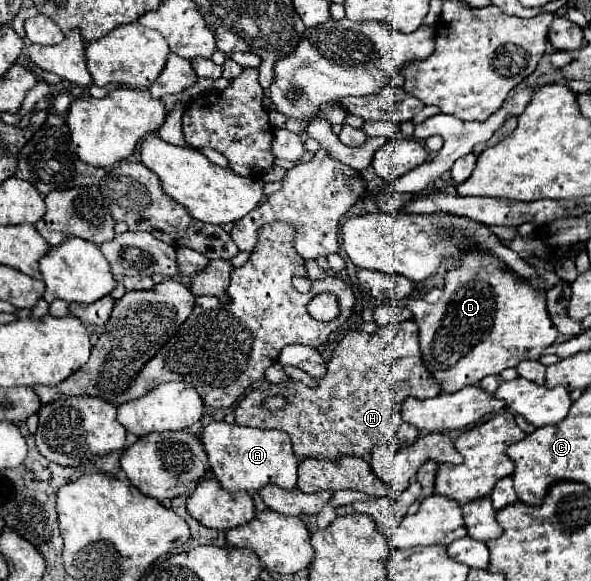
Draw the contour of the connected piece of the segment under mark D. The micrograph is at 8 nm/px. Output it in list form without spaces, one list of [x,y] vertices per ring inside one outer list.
[[[472,249],[472,251],[468,251],[466,255],[462,255],[462,257],[458,259],[458,263],[452,265],[452,267],[446,271],[446,277],[444,277],[444,295],[442,295],[436,303],[426,303],[426,301],[422,301],[422,299],[406,299],[406,301],[402,301],[402,305],[406,305],[406,307],[414,313],[414,321],[416,321],[418,327],[420,327],[420,349],[422,349],[422,363],[424,363],[424,367],[434,375],[434,379],[442,385],[442,389],[444,389],[446,393],[456,393],[456,391],[460,391],[460,389],[466,387],[466,385],[478,385],[486,375],[496,375],[496,373],[500,373],[500,371],[504,371],[504,369],[508,369],[508,367],[516,367],[520,361],[540,359],[542,353],[544,353],[544,351],[556,341],[556,337],[558,337],[558,331],[556,331],[556,327],[552,327],[552,321],[550,321],[550,317],[548,317],[548,313],[546,313],[546,295],[544,295],[542,291],[536,291],[528,279],[520,279],[520,277],[512,275],[510,271],[502,269],[500,265],[496,265],[496,263],[494,263],[494,257],[480,257],[480,251],[478,251],[478,249]]]

